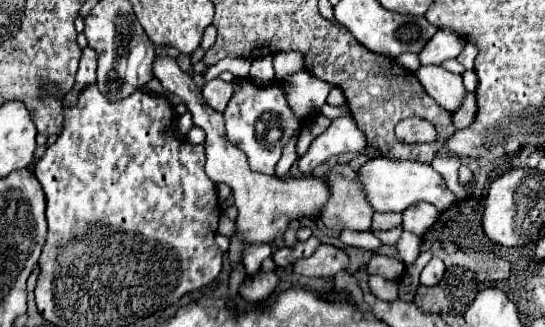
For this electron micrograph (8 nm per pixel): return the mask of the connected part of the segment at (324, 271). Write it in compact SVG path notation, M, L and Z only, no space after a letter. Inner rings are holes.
M320 244L320 248L304 260L298 260L294 264L294 274L302 276L314 276L314 278L326 278L336 276L338 272L346 270L348 266L348 254L336 246Z

